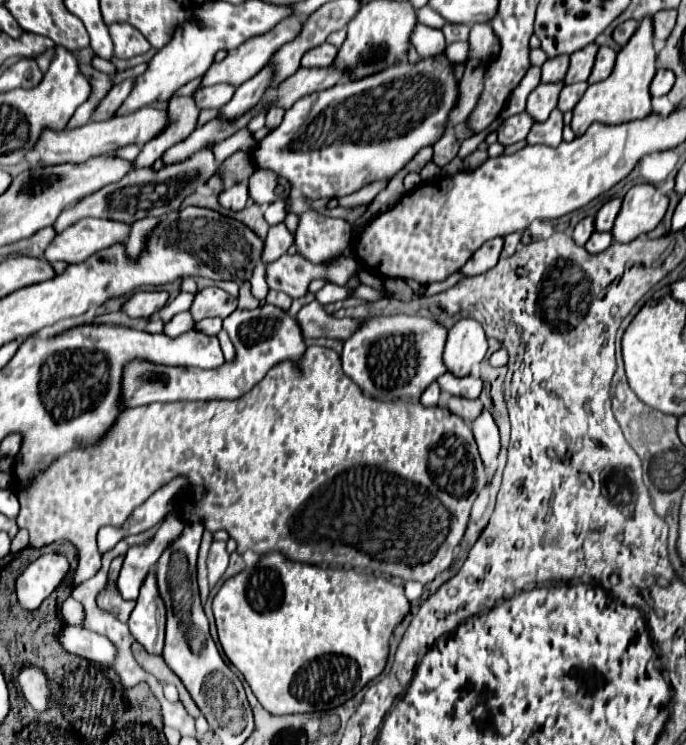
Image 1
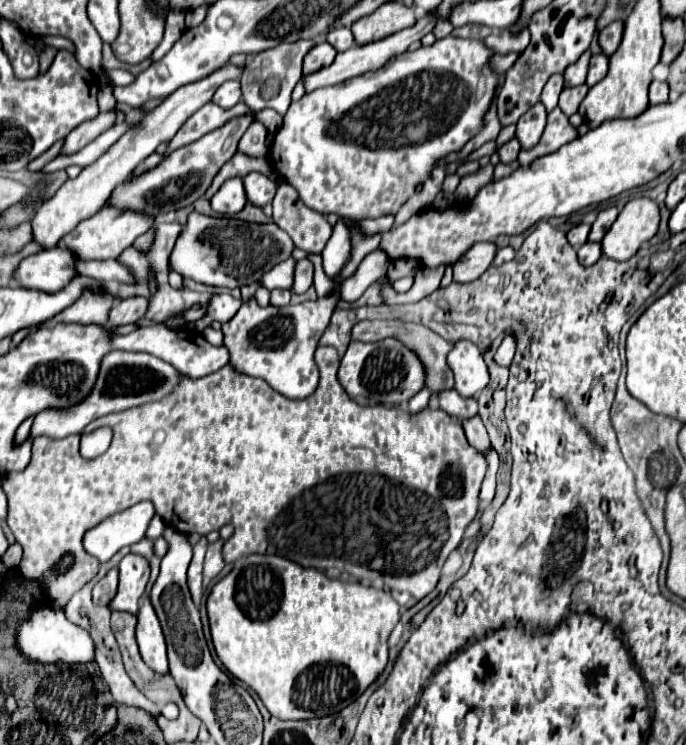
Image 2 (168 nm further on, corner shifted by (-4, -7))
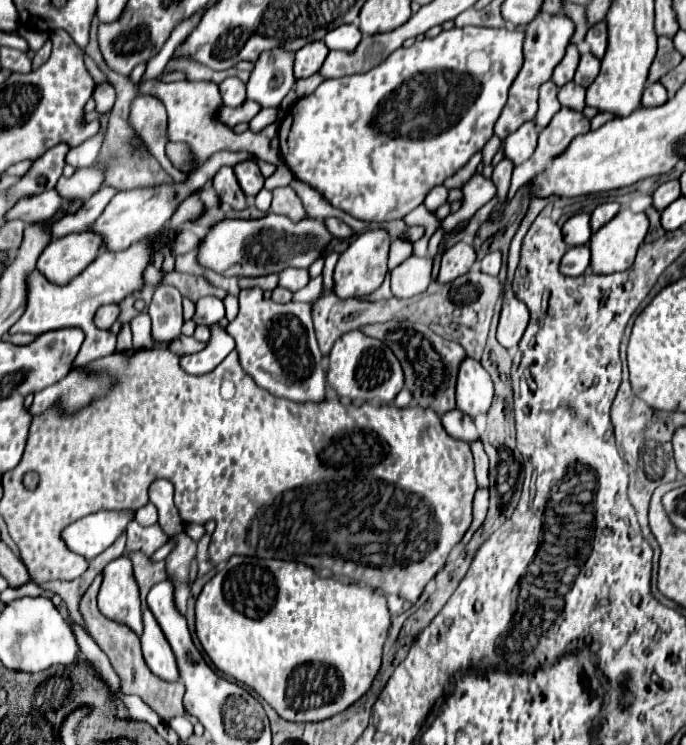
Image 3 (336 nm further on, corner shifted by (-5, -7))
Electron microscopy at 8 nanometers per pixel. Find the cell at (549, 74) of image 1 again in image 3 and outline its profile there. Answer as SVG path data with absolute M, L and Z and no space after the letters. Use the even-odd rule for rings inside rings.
M544 82L540 86L540 100L538 100L538 114L536 114L536 128L544 128L550 124L552 116L562 108L558 98L558 86L554 86L554 82Z

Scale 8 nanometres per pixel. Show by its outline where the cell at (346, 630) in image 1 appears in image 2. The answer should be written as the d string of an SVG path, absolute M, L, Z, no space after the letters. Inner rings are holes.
M259 554L237 560L235 568L213 586L207 612L219 660L235 678L253 688L279 720L323 718L357 700L385 670L387 638L401 618L399 604L389 590L333 580L287 558Z

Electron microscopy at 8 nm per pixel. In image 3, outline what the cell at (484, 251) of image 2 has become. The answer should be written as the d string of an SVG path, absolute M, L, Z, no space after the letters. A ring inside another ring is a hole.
M466 242L454 244L452 248L448 248L442 254L436 282L452 282L452 280L456 280L458 276L462 276L462 274L466 274L470 270L474 260L476 260L476 252L474 252L474 248L470 244L466 244Z

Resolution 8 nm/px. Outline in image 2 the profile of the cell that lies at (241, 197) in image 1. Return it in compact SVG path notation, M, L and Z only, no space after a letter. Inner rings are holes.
M241 178L227 180L219 188L219 192L211 198L211 208L223 216L235 216L237 212L243 210L245 204L247 198L245 198L245 188L241 186Z

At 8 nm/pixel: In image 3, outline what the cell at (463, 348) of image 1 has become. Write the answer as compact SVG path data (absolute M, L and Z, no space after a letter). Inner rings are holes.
M466 358L458 372L456 384L456 406L470 418L486 414L494 398L494 386L490 374L478 360Z

